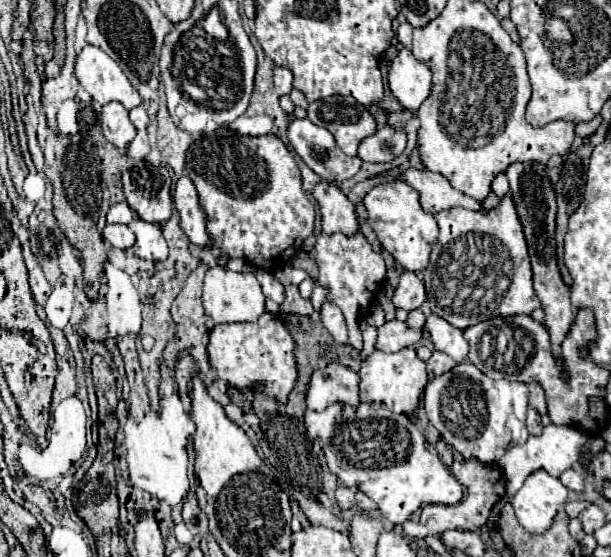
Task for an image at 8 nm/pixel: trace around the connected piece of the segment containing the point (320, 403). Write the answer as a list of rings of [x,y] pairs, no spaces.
[[[330,362],[312,374],[308,384],[308,410],[324,410],[334,402],[348,406],[360,406],[358,374],[344,364]]]

